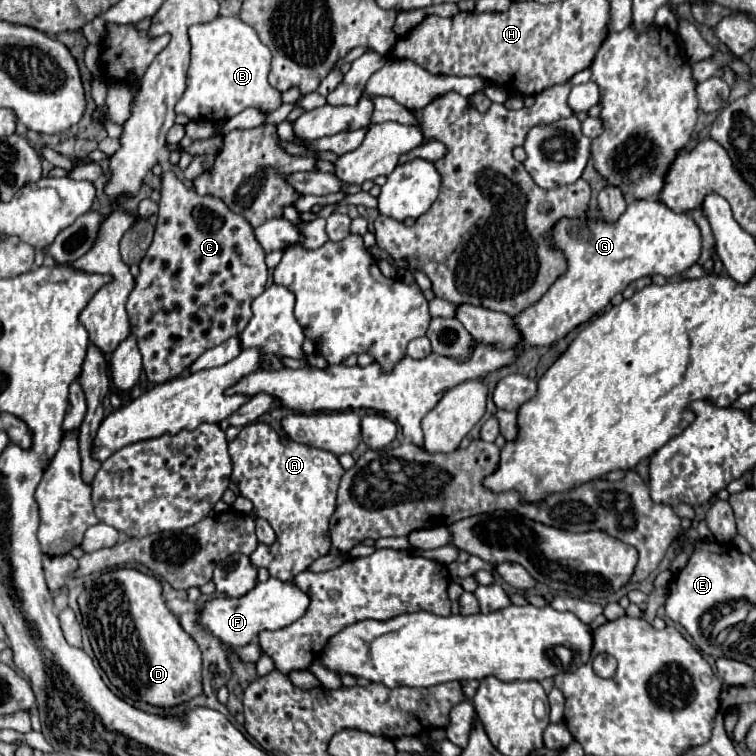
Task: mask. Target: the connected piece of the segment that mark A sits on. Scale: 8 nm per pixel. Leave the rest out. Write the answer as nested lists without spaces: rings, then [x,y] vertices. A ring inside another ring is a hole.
[[[263,422],[243,426],[239,436],[229,442],[229,454],[241,496],[253,502],[255,516],[265,518],[277,534],[273,546],[259,544],[251,554],[255,568],[265,566],[273,578],[287,582],[307,570],[313,560],[331,552],[327,540],[329,516],[335,510],[337,486],[345,474],[335,454],[279,436]]]

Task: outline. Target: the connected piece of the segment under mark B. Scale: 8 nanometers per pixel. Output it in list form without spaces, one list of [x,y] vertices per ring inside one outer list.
[[[217,16],[207,24],[189,28],[191,64],[187,72],[187,90],[175,106],[177,114],[185,114],[195,122],[221,122],[245,108],[259,108],[271,114],[281,106],[281,94],[269,86],[271,52],[261,44],[257,32],[239,16]]]

